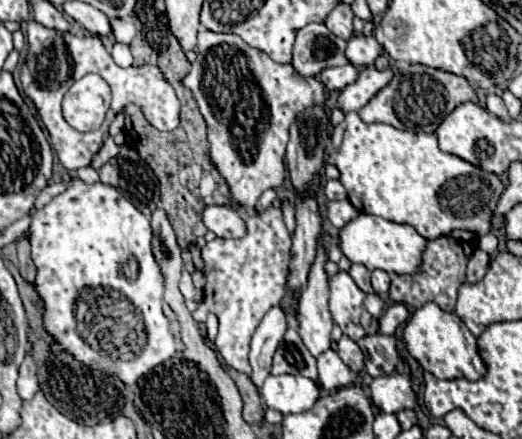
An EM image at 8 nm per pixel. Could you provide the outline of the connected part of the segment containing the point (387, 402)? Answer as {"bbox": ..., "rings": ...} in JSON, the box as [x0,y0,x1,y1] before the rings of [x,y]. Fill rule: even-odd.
{"bbox":[369,373,417,409],"rings":[[[391,373],[375,377],[369,385],[371,401],[381,407],[417,409],[417,393],[413,391],[413,377],[409,373]]]}

